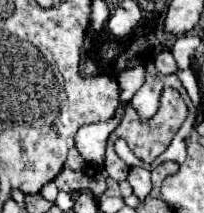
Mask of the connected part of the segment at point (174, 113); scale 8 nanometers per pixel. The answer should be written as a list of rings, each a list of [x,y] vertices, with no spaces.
[[[173,88],[165,94],[161,110],[151,120],[141,120],[139,114],[127,106],[127,114],[121,120],[119,134],[123,134],[123,126],[127,126],[127,146],[135,152],[137,158],[143,162],[153,162],[165,148],[171,144],[175,132],[181,128],[183,120],[187,118],[187,106],[181,94]]]

